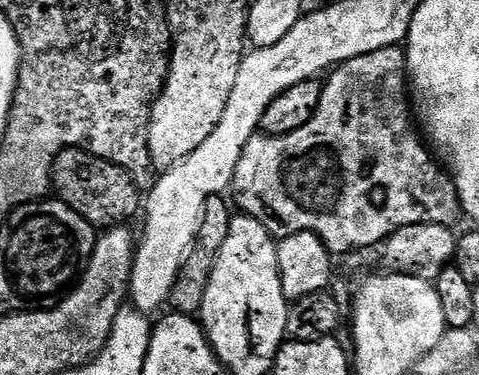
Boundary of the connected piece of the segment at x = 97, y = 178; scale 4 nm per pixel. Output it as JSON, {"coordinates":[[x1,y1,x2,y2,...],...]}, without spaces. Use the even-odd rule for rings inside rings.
{"coordinates":[[73,146,63,150,52,162,52,190,57,199,95,228,119,227,142,210,142,192,121,166]]}

